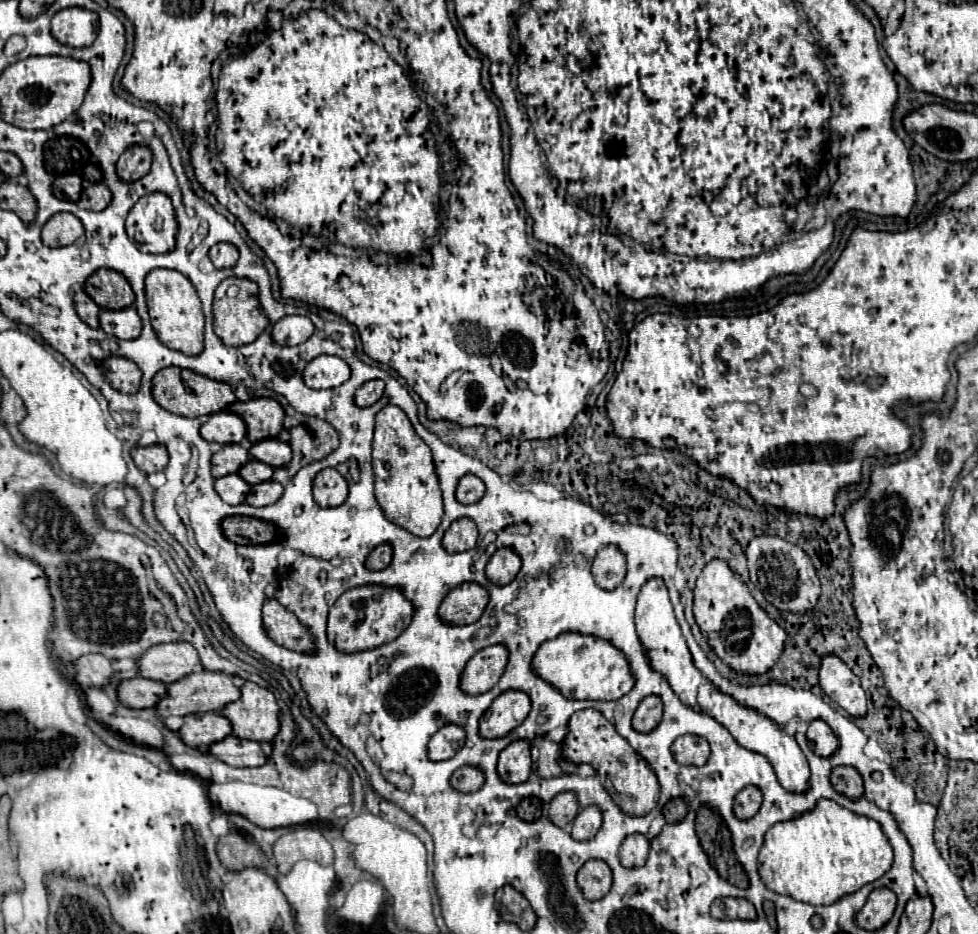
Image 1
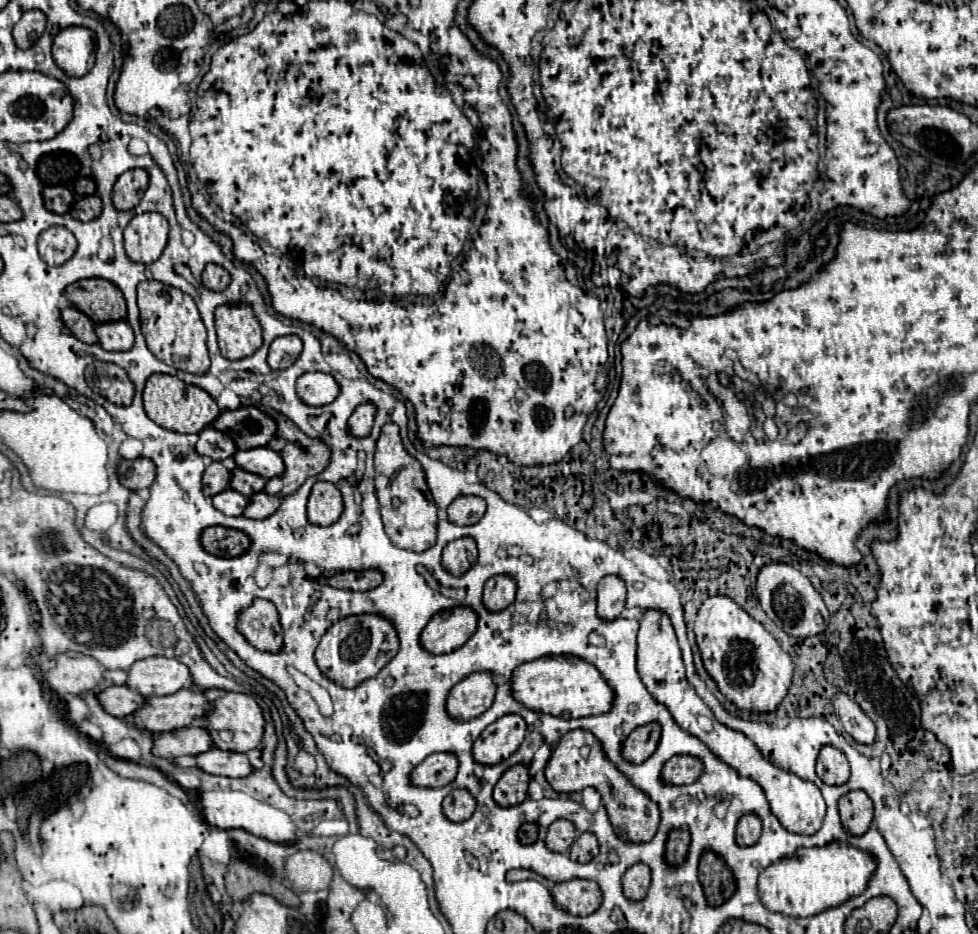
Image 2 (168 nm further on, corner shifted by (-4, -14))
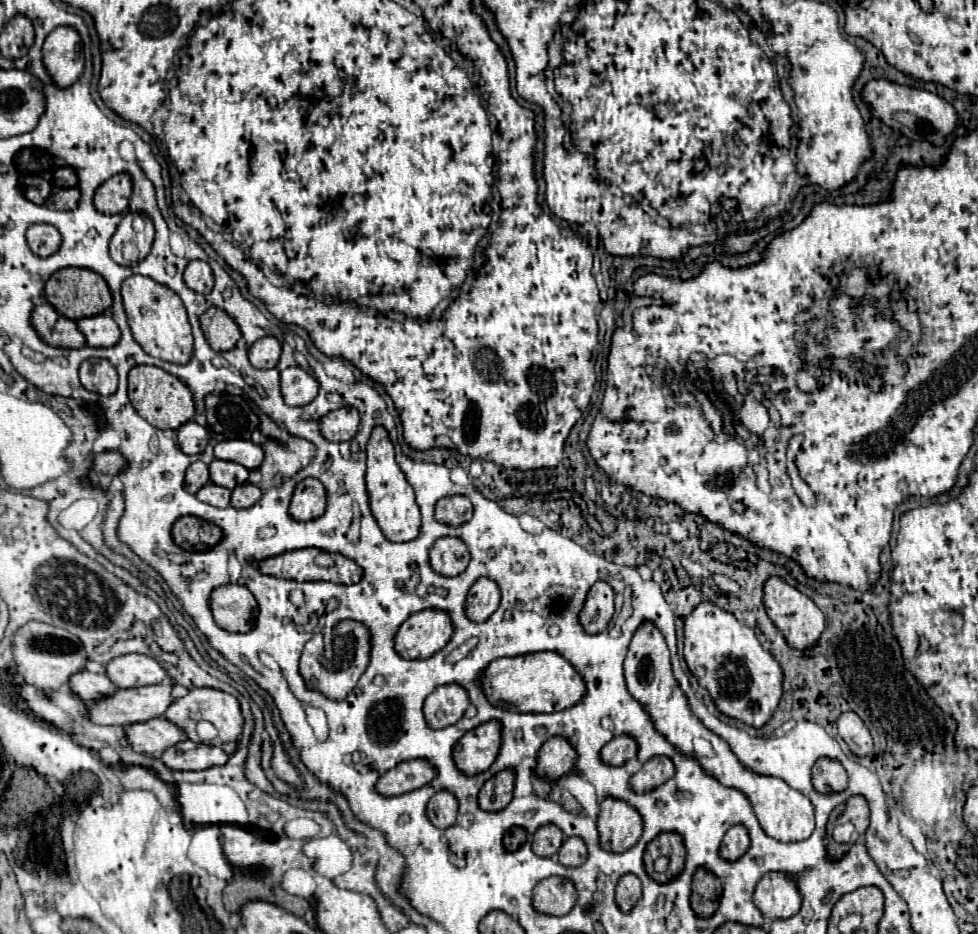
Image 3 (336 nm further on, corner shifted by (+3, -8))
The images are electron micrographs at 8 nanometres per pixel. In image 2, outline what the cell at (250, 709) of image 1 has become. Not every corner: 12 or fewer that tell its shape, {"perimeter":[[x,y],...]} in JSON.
{"perimeter":[[251,695],[213,701],[217,749],[261,749],[265,717]]}

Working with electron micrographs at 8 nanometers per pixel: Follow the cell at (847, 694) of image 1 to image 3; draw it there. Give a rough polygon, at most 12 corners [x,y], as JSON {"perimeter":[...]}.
{"perimeter":[[848,711],[838,733],[858,757],[872,755],[872,737],[864,721]]}

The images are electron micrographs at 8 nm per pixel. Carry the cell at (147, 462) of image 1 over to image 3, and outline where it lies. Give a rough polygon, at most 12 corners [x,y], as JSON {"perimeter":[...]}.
{"perimeter":[[118,451],[94,455],[90,485],[108,489],[126,461]]}

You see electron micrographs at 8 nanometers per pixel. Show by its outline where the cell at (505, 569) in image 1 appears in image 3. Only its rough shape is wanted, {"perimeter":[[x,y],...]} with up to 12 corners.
{"perimeter":[[482,577],[466,597],[466,617],[482,623],[498,609],[498,585]]}

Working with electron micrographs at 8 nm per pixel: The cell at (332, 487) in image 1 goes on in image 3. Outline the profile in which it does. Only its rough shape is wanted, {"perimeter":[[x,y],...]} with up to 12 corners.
{"perimeter":[[318,479],[296,485],[288,513],[310,521],[324,513],[326,489]]}

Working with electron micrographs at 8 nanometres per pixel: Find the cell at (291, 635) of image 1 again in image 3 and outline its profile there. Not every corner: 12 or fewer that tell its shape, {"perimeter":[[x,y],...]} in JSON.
{"perimeter":[[244,585],[210,593],[216,625],[246,633],[254,625],[256,599]]}

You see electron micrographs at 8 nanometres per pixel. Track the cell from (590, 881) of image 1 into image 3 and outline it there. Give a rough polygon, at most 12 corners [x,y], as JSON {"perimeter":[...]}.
{"perimeter":[[548,877],[534,887],[532,905],[566,915],[576,903],[568,879]]}

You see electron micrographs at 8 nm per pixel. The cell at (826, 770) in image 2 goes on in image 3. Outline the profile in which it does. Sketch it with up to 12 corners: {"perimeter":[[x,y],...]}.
{"perimeter":[[818,759],[812,785],[818,793],[846,789],[846,769],[832,759]]}

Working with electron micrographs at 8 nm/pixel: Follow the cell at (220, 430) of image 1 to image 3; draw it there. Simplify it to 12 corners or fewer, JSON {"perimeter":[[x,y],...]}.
{"perimeter":[[196,421],[184,423],[178,447],[186,455],[202,453],[206,429]]}

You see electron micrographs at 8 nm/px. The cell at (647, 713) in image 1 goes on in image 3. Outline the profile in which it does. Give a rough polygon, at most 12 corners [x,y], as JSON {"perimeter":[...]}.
{"perimeter":[[620,735],[602,747],[606,765],[624,765],[638,753],[636,741]]}

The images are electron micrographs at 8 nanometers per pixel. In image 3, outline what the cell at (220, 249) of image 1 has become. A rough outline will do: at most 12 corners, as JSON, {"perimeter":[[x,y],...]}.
{"perimeter":[[190,261],[184,283],[196,293],[210,293],[214,275],[206,261]]}

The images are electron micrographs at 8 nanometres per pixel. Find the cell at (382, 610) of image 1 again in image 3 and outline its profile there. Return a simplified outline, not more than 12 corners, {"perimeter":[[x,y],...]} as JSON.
{"perimeter":[[358,621],[314,635],[300,657],[312,691],[344,701],[370,663]]}

